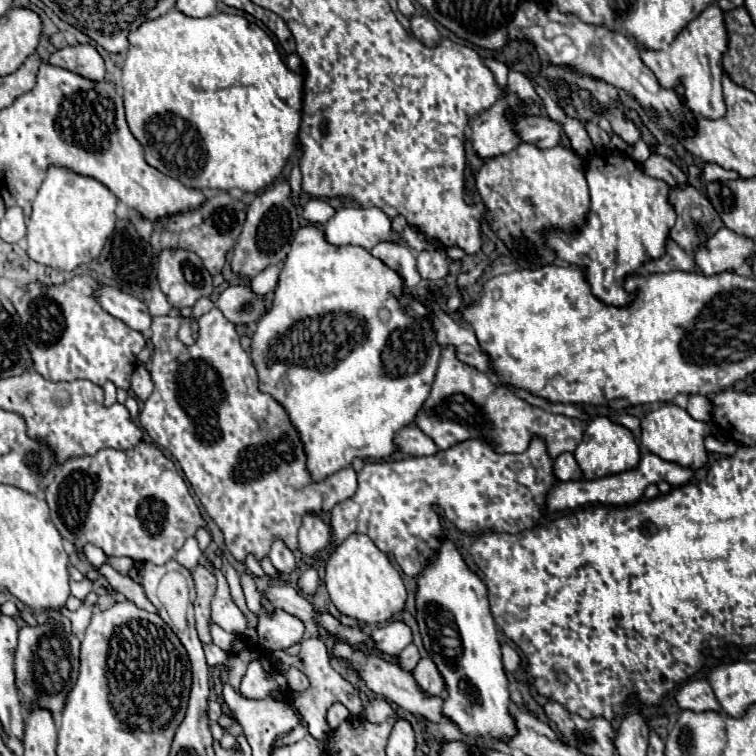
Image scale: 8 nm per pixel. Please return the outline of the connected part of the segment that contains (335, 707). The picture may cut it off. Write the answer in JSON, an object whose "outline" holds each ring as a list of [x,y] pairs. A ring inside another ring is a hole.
{"outline":[[[333,703],[331,709],[327,711],[327,723],[329,723],[331,729],[337,729],[347,717],[349,717],[349,711],[339,703]]]}

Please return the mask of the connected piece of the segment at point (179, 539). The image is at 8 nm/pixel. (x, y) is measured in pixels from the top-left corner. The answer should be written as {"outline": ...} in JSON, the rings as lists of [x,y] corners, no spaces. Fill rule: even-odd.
{"outline":[[[143,441],[127,451],[101,449],[95,455],[67,459],[55,469],[55,479],[49,485],[45,499],[51,509],[53,525],[65,539],[67,549],[79,557],[85,545],[95,545],[111,557],[129,557],[137,563],[165,565],[189,537],[195,537],[199,527],[209,529],[173,461],[167,459],[153,443]]]}

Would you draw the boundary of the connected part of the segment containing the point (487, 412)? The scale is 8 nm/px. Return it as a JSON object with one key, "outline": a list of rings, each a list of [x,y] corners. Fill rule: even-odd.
{"outline":[[[451,347],[441,355],[431,395],[419,411],[415,425],[443,451],[469,439],[483,439],[495,453],[523,453],[529,443],[539,437],[545,441],[549,457],[557,459],[561,453],[573,453],[583,439],[583,423],[579,419],[545,411],[519,399],[513,391],[497,387],[487,373],[461,363]]]}

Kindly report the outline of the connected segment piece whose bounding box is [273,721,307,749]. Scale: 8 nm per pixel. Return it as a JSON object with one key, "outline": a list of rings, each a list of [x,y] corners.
{"outline":[[[301,721],[295,729],[277,735],[277,739],[273,741],[273,749],[277,749],[277,747],[287,747],[287,745],[291,745],[291,743],[297,743],[297,741],[301,741],[305,735],[307,735],[307,723]]]}

